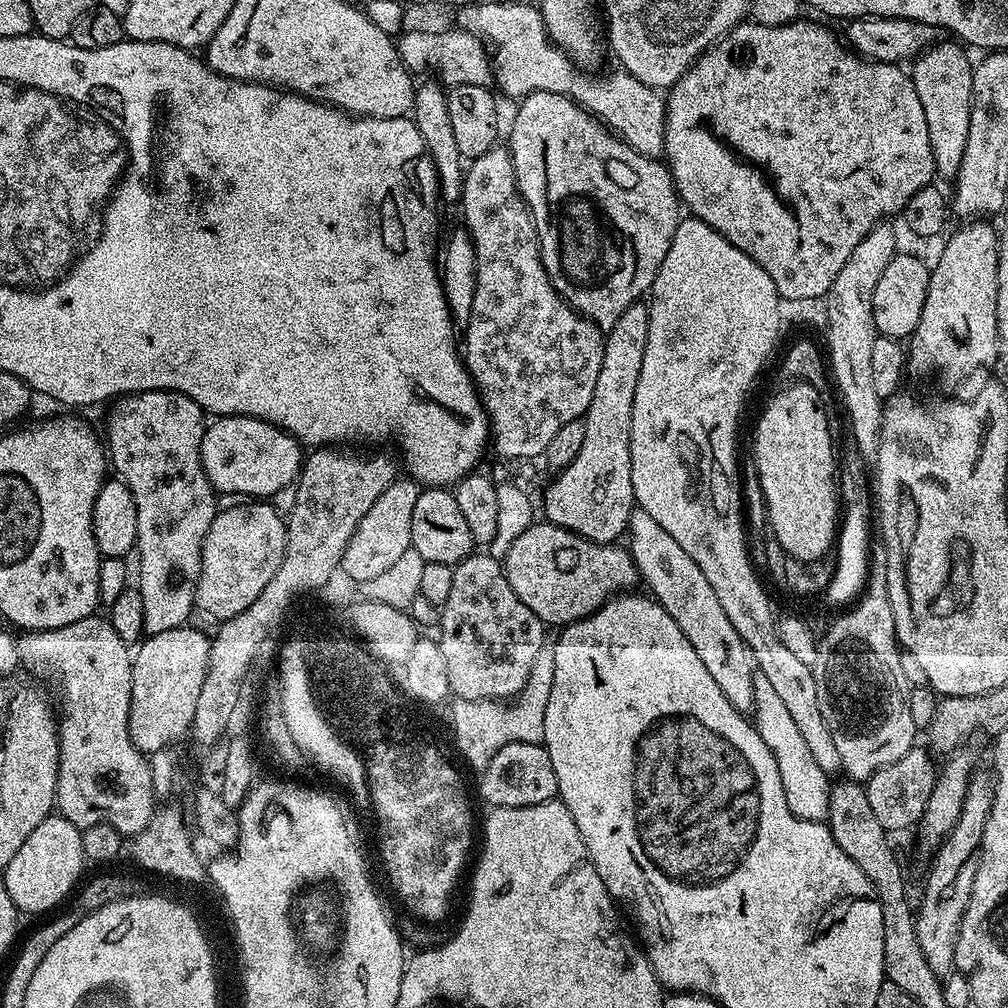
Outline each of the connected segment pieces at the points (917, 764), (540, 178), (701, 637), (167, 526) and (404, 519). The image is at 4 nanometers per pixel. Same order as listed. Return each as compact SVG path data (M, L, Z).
M913 746L906 754L902 754L902 758L898 758L898 762L890 762L890 766L882 766L882 770L878 770L866 782L870 810L874 810L874 818L878 818L878 822L882 822L885 832L895 834L895 832L902 831L903 828L911 829L920 823L920 816L924 813L928 792L932 788L934 779L934 764L932 768L931 758L933 759L927 747Z
M532 92L519 101L520 109L512 120L512 133L508 136L506 147L512 156L512 165L516 175L516 189L524 199L528 213L532 215L532 225L536 228L536 241L540 244L540 261L554 286L554 290L573 310L594 321L601 330L614 326L614 322L631 304L637 303L640 296L649 291L658 274L658 266L662 266L662 258L666 258L666 250L670 250L670 242L674 238L674 230L682 219L682 205L676 194L676 186L672 183L671 171L659 159L644 156L624 143L619 136L613 134L591 112L585 112L580 105L568 96L557 92Z
M639 510L633 511L628 520L626 547L632 553L639 579L648 583L647 591L656 603L663 606L666 614L674 618L678 630L686 634L690 646L694 646L698 658L702 658L702 666L710 670L710 678L722 686L722 694L726 694L730 706L739 712L751 713L758 672L752 651L738 630L734 630L730 618L726 618L710 582L706 582L702 570L698 570L698 562L694 562L694 558L690 558L690 554L686 554L686 550L682 550L682 546L678 546L678 542L674 542L674 538L670 538L670 534L666 534L666 530L662 530L662 526L650 518L650 514Z
M138 392L113 399L108 412L108 440L106 436L106 452L110 457L110 464L116 467L115 475L124 481L124 485L134 494L134 506L138 510L138 534L136 535L135 555L140 555L140 581L138 587L142 594L144 607L144 631L148 636L162 634L162 630L174 630L185 627L189 623L188 615L194 612L196 602L196 579L200 576L200 551L202 542L210 530L210 522L214 522L218 511L217 493L206 478L200 461L200 443L206 427L206 413L190 397L180 392Z
M398 478L379 495L378 500L360 519L356 534L351 536L341 558L341 573L359 583L381 575L389 569L403 552L411 547L410 518L414 504L419 498L421 487L410 478Z

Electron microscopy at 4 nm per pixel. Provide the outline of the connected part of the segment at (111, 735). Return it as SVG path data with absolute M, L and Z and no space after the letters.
M93 614L74 622L70 626L51 628L48 632L25 631L16 641L20 663L26 669L29 668L36 676L45 676L46 679L56 679L60 687L60 712L58 708L58 731L60 733L60 763L56 765L56 808L59 815L64 816L76 828L81 830L95 824L109 824L118 830L121 837L131 838L137 836L148 825L153 812L158 807L158 797L152 781L152 764L145 753L136 749L136 743L132 740L128 719L130 718L130 706L132 705L132 657L130 646L114 630L114 626L107 618L100 614Z

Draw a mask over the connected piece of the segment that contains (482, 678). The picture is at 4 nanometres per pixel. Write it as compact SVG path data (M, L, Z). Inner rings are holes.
M470 554L453 567L454 582L450 585L450 598L442 605L438 616L438 643L442 659L446 661L446 678L450 678L450 693L458 700L511 701L526 686L530 674L537 667L540 647L544 644L546 625L539 620L510 590L504 574L504 565L494 557Z

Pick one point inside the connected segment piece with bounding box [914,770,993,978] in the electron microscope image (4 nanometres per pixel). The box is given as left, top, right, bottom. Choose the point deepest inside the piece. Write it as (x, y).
(951, 876)

